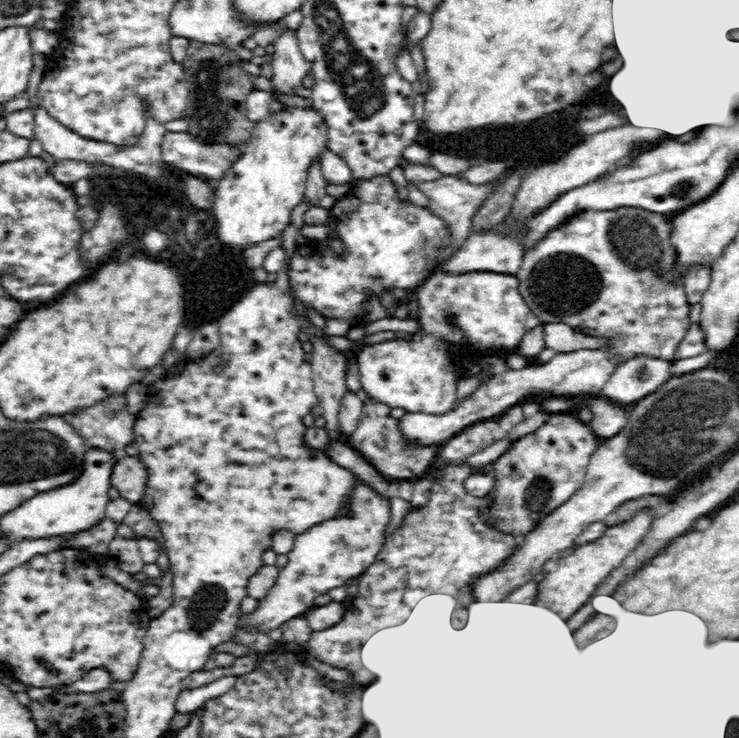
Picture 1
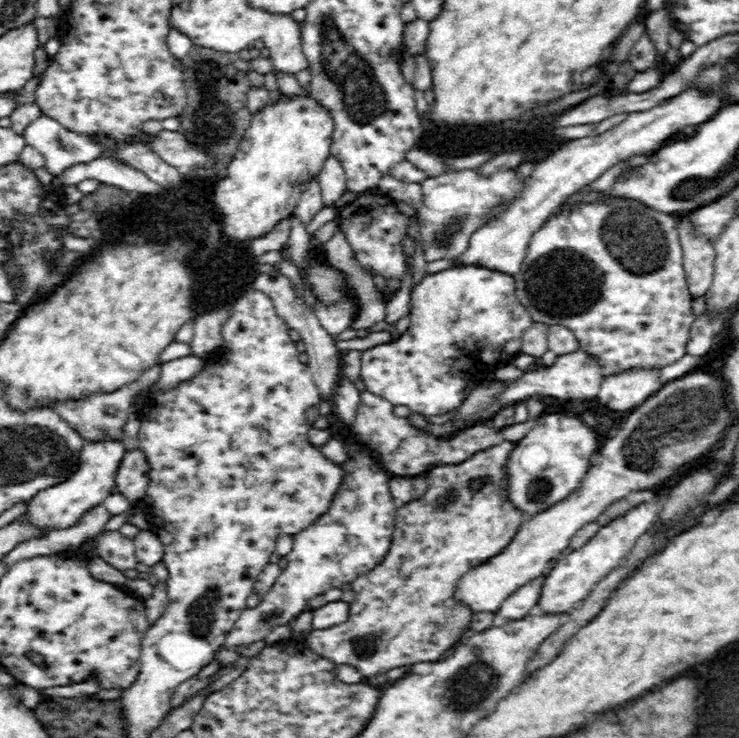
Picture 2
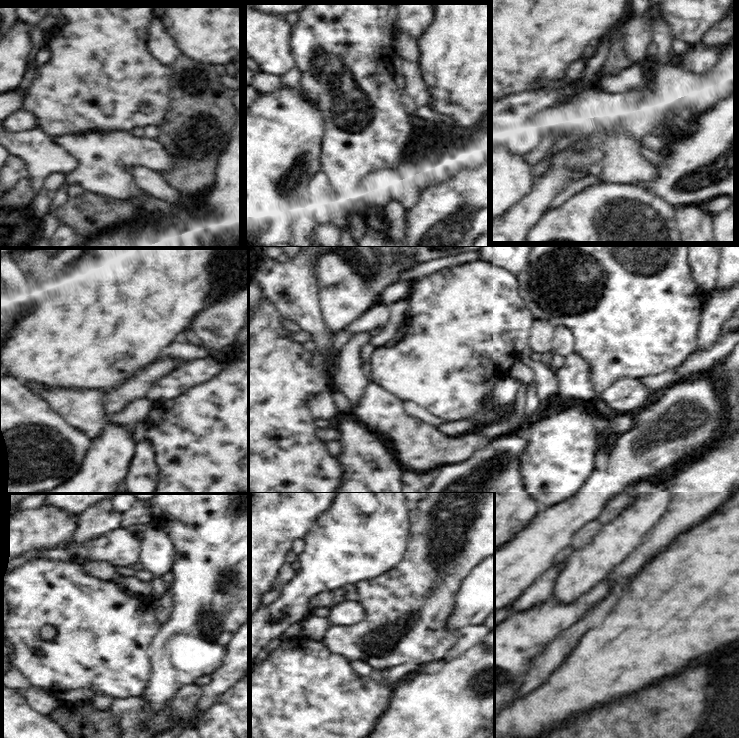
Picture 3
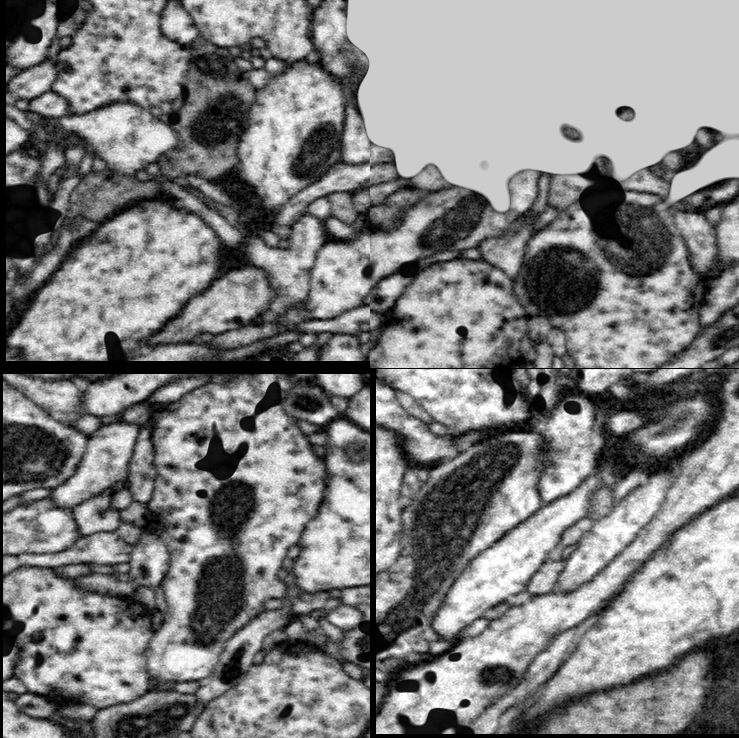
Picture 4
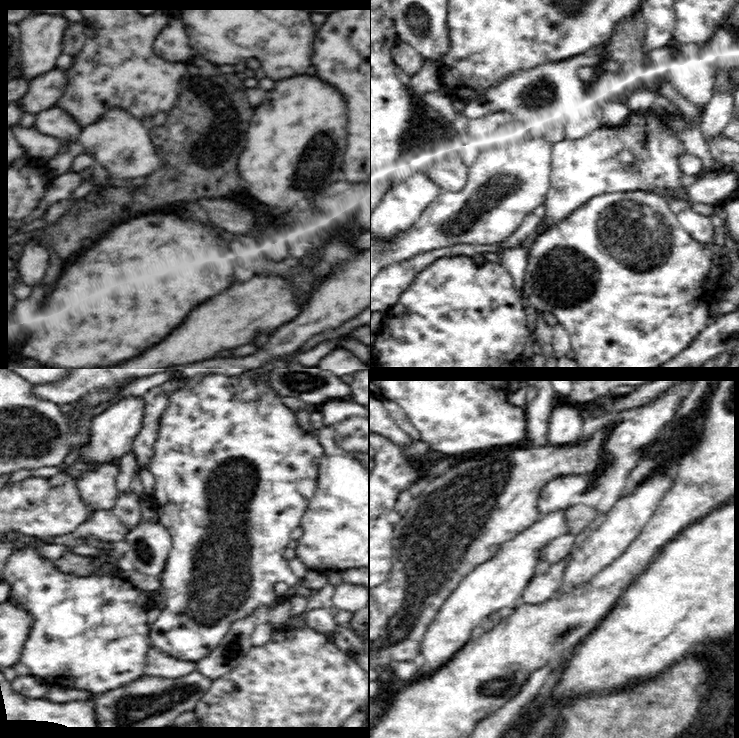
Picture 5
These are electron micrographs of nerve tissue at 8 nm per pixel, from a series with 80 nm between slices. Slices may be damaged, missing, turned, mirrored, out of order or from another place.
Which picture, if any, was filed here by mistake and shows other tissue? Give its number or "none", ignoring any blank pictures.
none

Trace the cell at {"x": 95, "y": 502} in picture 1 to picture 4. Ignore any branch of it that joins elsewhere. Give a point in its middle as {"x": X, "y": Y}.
{"x": 109, "y": 450}

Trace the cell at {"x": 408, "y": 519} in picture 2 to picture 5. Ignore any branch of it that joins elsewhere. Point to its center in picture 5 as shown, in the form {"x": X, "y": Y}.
{"x": 459, "y": 522}

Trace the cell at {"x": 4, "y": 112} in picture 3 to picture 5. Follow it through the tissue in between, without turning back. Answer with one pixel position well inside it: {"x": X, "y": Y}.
{"x": 45, "y": 90}

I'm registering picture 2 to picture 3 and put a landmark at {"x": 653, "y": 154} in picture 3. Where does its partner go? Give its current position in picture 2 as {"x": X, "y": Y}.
{"x": 654, "y": 162}

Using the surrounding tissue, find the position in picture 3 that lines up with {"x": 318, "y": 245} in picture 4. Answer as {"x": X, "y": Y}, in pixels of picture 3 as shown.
{"x": 321, "y": 252}

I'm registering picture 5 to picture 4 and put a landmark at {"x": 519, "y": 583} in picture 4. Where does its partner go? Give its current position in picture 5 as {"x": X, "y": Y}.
{"x": 513, "y": 597}

